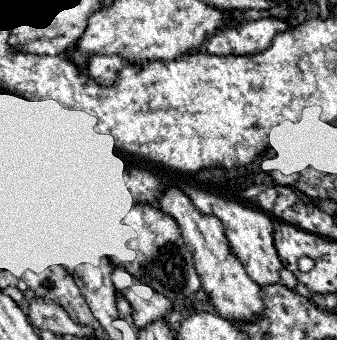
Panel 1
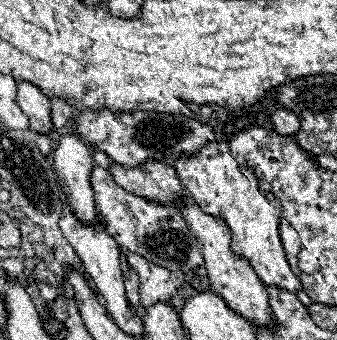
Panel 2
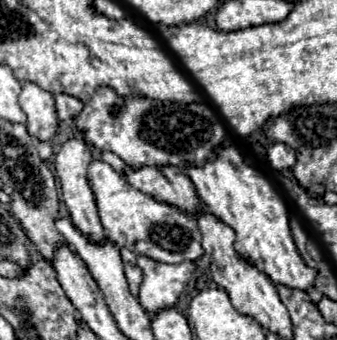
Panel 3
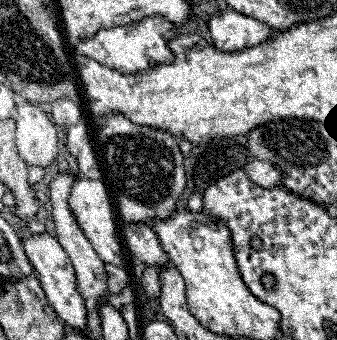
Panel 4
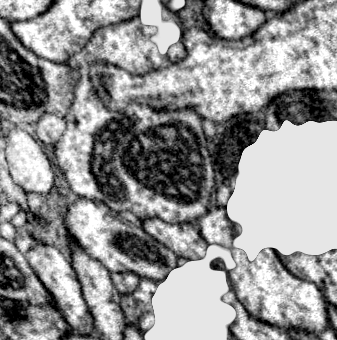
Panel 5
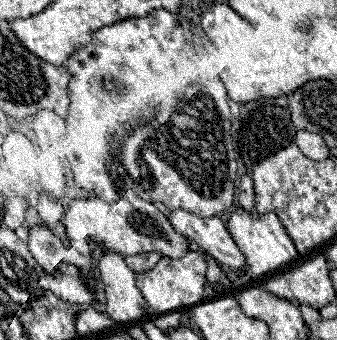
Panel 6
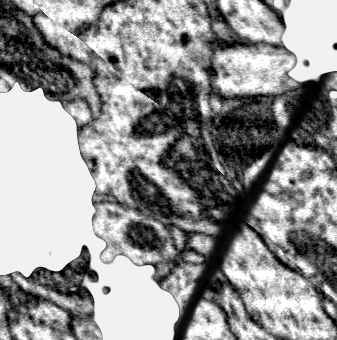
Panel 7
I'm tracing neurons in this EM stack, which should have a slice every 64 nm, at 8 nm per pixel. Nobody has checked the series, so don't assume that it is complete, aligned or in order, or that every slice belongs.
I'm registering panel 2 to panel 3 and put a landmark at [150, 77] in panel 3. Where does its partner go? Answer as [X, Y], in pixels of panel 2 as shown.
[143, 85]

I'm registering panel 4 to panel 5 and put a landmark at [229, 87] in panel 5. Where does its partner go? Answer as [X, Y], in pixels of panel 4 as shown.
[214, 103]

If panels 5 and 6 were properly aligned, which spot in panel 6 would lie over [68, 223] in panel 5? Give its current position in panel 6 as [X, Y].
[74, 217]

